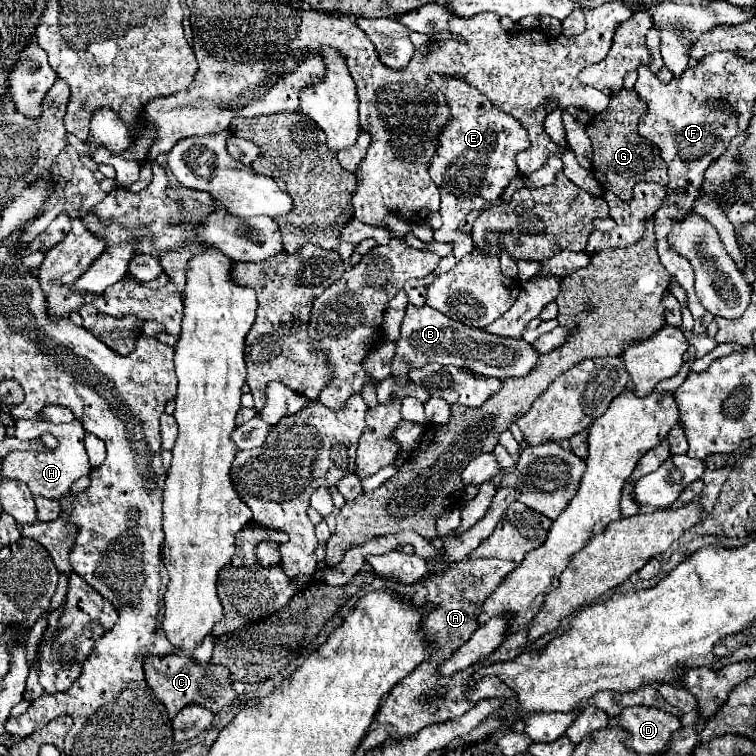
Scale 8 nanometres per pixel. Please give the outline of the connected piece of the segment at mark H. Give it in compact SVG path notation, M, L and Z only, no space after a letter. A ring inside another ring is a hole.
M36 415L34 419L18 419L16 421L16 433L14 435L18 439L22 439L22 441L36 439L42 433L52 433L58 439L58 447L48 451L48 453L20 453L20 451L12 451L4 459L6 465L2 467L4 469L2 475L26 483L34 495L42 495L42 497L48 497L48 499L58 499L62 493L66 493L70 489L70 485L78 477L88 475L92 471L90 461L88 461L88 453L86 453L86 447L84 447L86 431L84 431L84 427L82 427L82 423L78 419L74 419L70 425L56 425L56 423L42 421L40 415Z

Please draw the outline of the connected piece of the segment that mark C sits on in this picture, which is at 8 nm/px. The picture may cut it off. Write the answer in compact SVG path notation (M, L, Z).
M172 653L166 657L146 657L144 673L148 685L154 689L156 697L166 705L170 717L176 717L176 713L190 703L204 705L210 711L218 713L222 707L230 705L236 699L232 683L228 681L230 673L226 667L214 663L196 663L186 653Z

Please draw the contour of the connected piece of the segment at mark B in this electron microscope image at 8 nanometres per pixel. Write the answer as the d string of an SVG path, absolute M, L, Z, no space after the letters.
M408 305L406 315L402 319L400 337L394 343L396 351L390 363L390 373L396 379L398 385L410 383L410 369L420 369L426 363L440 363L440 365L456 365L462 369L468 369L472 373L480 373L486 377L496 379L508 379L508 377L526 377L538 363L540 353L526 343L524 339L514 337L498 337L484 333L484 329L474 329L470 325L462 325L458 321L450 321L450 317L438 313L436 309L422 305Z

